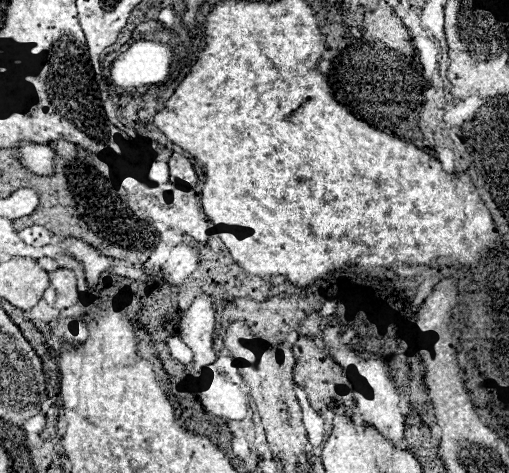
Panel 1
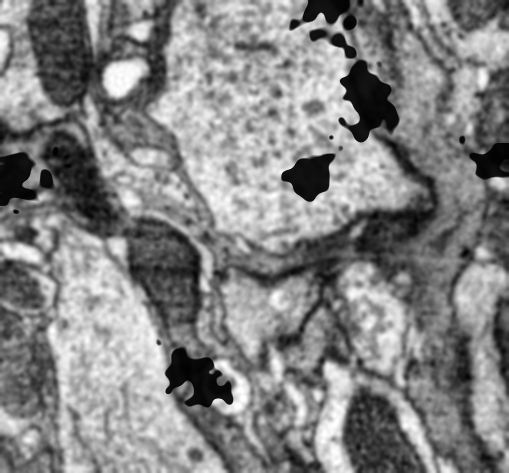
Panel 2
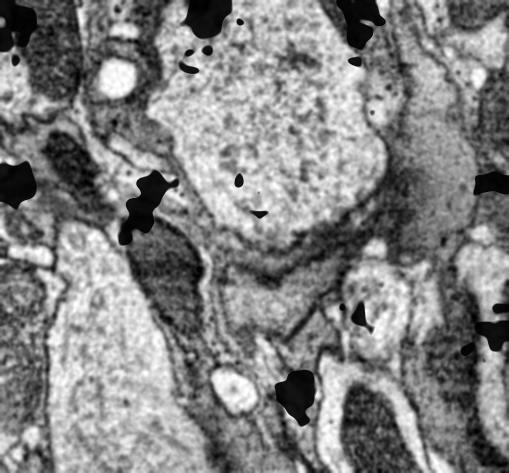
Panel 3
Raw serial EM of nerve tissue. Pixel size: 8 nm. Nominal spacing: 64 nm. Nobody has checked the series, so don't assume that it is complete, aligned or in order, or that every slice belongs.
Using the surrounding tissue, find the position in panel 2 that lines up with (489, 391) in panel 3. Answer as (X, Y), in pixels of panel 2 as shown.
(492, 389)

